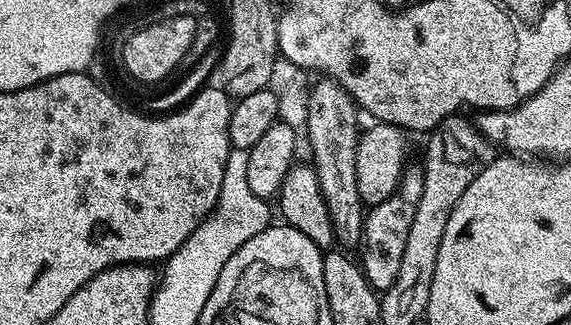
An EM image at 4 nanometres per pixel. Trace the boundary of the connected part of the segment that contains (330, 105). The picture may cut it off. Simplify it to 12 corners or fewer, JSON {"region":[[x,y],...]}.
{"region":[[333,79],[309,86],[310,156],[337,244],[357,246],[360,110]]}

